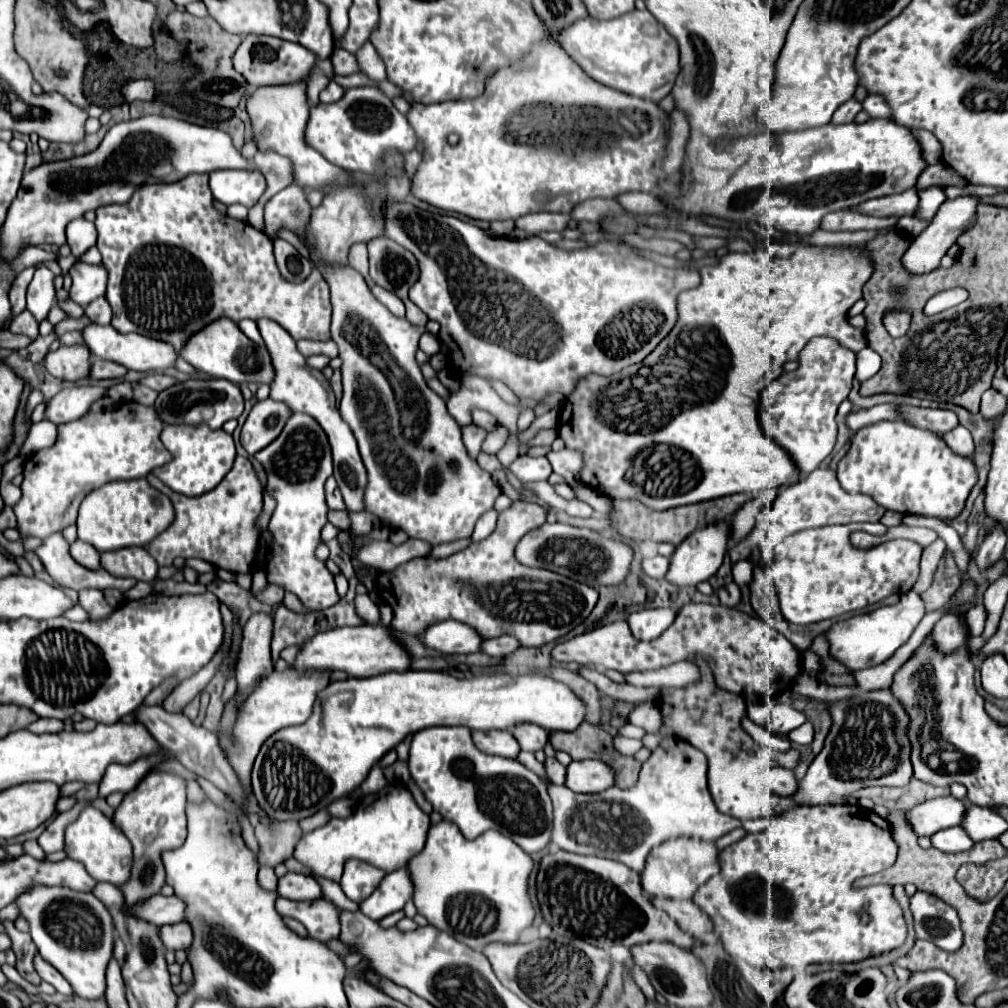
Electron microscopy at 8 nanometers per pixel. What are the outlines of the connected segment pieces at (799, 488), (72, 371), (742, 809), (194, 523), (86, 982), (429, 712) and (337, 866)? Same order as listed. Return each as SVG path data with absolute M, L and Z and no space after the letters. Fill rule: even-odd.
M815 469L799 483L789 485L789 499L785 499L785 511L773 515L769 521L785 519L785 525L793 525L797 529L809 527L823 527L823 525L841 525L841 523L855 523L855 521L869 521L877 523L885 513L883 507L871 503L865 495L849 495L837 481L833 469Z
M61 345L45 357L47 371L63 381L87 379L91 371L91 351L85 345Z
M699 655L699 657L693 659L693 663L697 665L701 679L695 681L695 683L689 683L685 687L661 687L661 691L655 699L655 705L661 713L663 727L671 729L677 737L691 737L691 743L699 751L705 753L705 757L709 761L709 791L713 795L717 809L725 815L731 815L731 817L737 817L737 819L743 821L743 819L757 819L757 817L775 817L775 815L789 811L791 807L797 807L797 803L793 799L779 797L769 789L769 785L765 783L765 771L763 769L769 769L771 765L783 767L783 769L795 769L799 765L799 751L789 749L785 753L779 753L779 751L771 751L769 747L755 743L741 727L741 719L745 717L745 701L737 693L725 691L715 683L713 667L711 667L709 659Z
M237 457L229 475L213 491L201 497L177 495L169 491L169 487L165 487L165 483L161 483L161 479L157 479L153 473L147 475L147 481L155 489L171 497L177 515L173 525L145 547L159 565L173 565L177 557L199 557L213 567L221 567L227 571L251 571L261 537L257 519L263 513L263 485L249 459Z
M37 887L17 899L21 915L31 925L31 937L45 961L49 961L81 999L105 995L105 971L113 957L113 919L93 893L77 893L67 887Z
M415 671L405 673L379 673L369 679L349 677L345 681L333 681L325 691L317 693L317 703L311 717L303 725L285 727L271 735L253 765L253 793L259 807L275 819L305 819L325 809L333 801L345 797L357 789L371 767L409 733L433 727L433 725L465 725L469 729L511 729L517 723L535 723L553 731L575 731L583 723L585 705L573 695L573 691L543 675L479 675L469 679L457 679L441 671Z
M389 783L381 791L363 797L351 817L333 817L327 825L305 833L297 843L293 857L301 865L305 865L313 873L313 877L325 877L337 883L347 859L361 859L391 873L405 867L409 859L423 849L427 831L429 815L419 809L411 791L403 785Z

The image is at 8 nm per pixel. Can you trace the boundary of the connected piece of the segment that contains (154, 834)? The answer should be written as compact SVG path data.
M147 773L141 783L125 793L121 805L113 813L113 823L121 827L123 835L133 845L133 857L135 857L135 867L133 871L147 871L147 887L121 887L125 893L125 905L133 905L141 899L147 899L155 893L161 891L165 885L165 869L161 861L161 851L165 849L175 849L185 841L187 835L187 819L185 819L185 781L173 773Z

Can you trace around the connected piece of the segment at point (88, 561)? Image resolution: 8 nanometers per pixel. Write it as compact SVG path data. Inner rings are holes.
M77 539L75 543L71 543L71 557L73 557L79 565L83 565L83 567L87 567L87 569L99 569L99 567L101 567L97 549L95 549L93 545L85 543L85 541L79 541L79 539Z

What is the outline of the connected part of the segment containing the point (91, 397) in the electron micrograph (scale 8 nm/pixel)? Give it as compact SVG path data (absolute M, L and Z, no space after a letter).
M83 385L83 387L65 387L59 391L47 405L47 419L53 423L67 423L83 417L91 405L107 395L107 389Z

